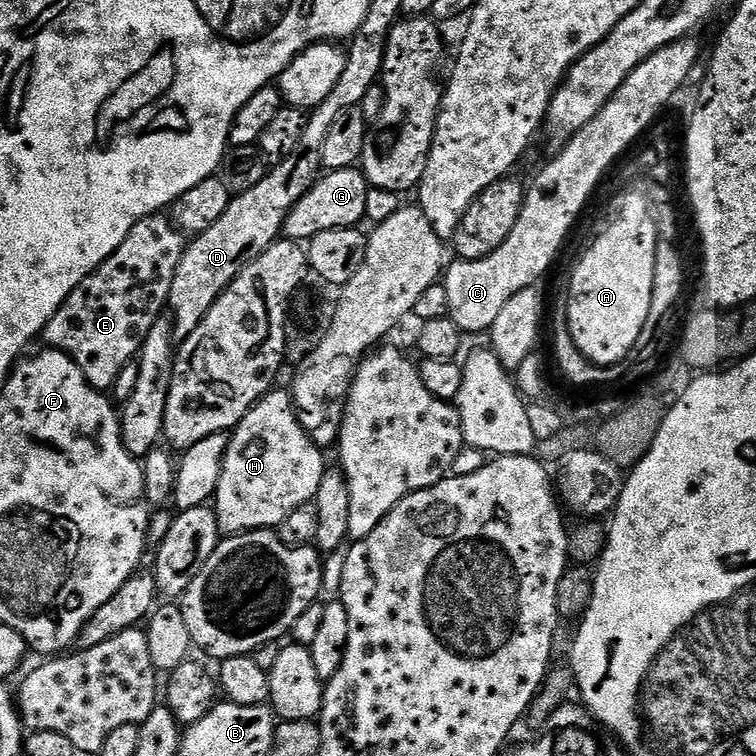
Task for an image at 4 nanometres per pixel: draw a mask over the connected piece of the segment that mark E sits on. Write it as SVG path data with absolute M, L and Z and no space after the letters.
M156 215L147 216L126 234L111 258L70 293L44 328L42 340L49 349L71 356L94 388L111 389L120 371L137 359L151 327L169 307L171 295L172 290L162 286L160 256L156 256Z

